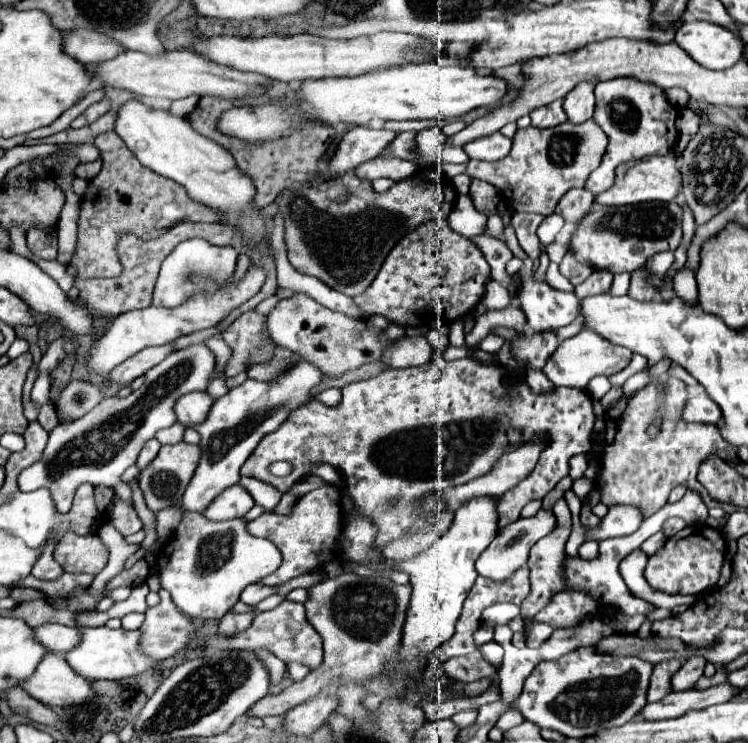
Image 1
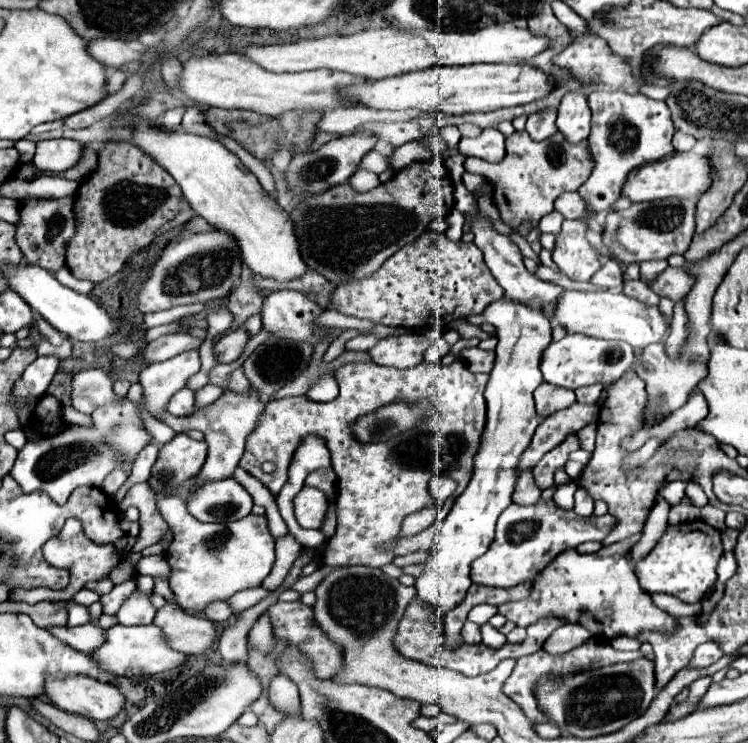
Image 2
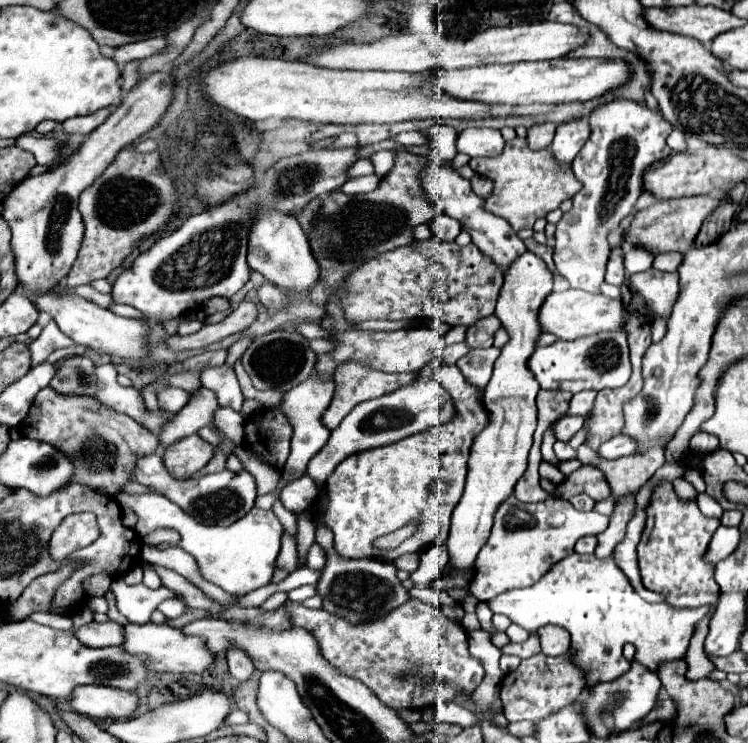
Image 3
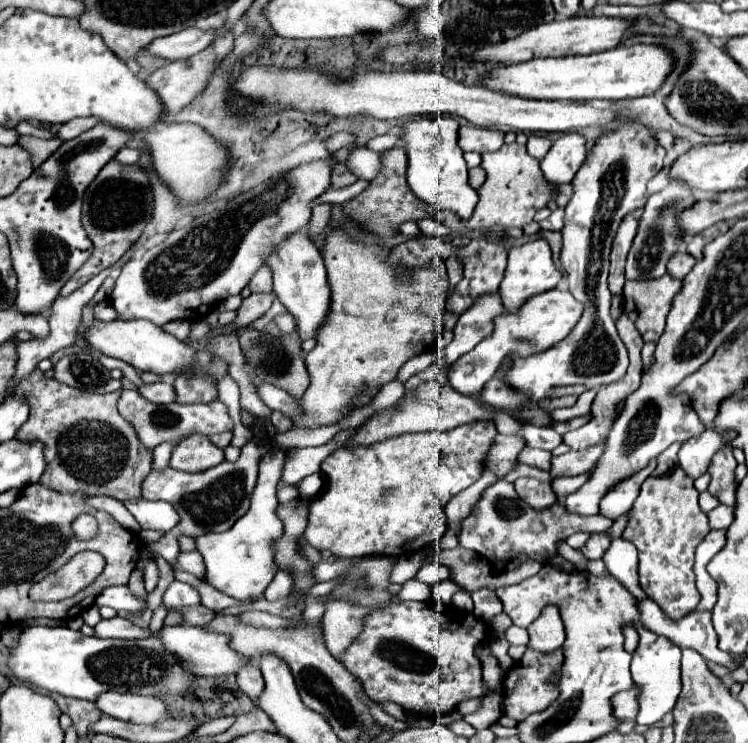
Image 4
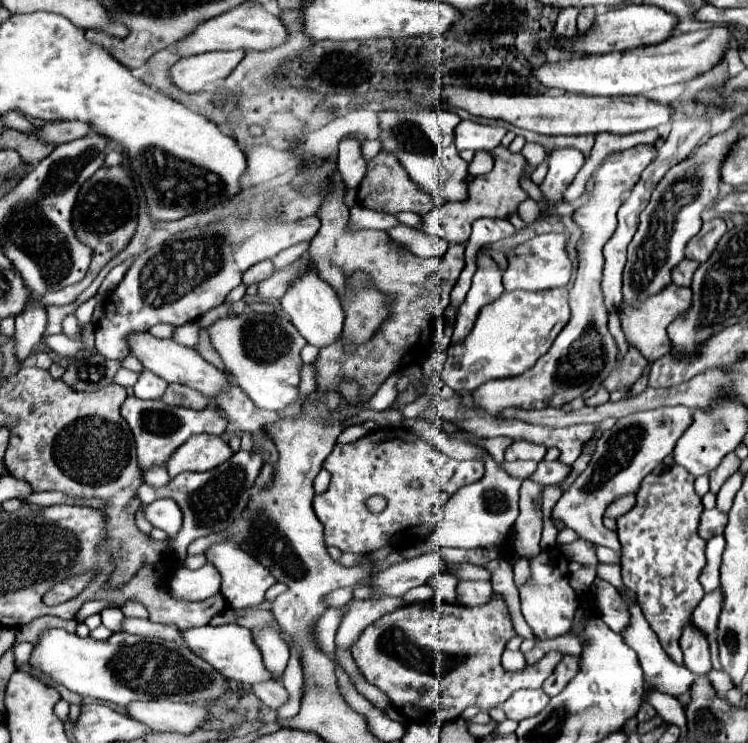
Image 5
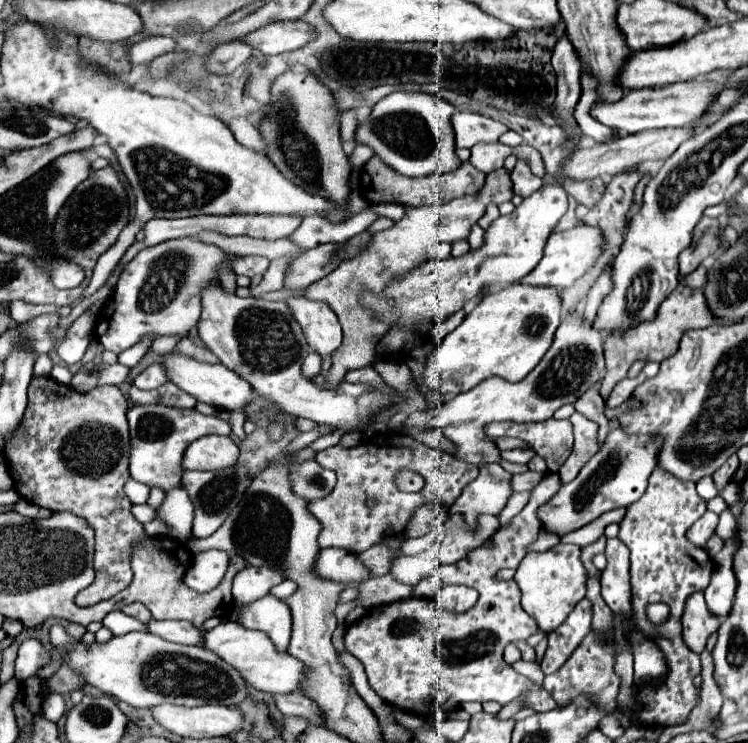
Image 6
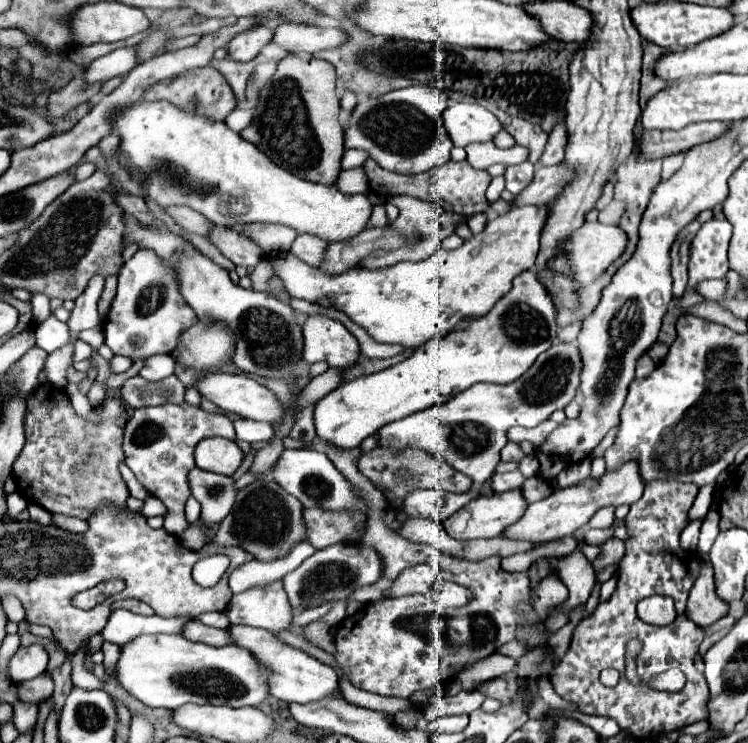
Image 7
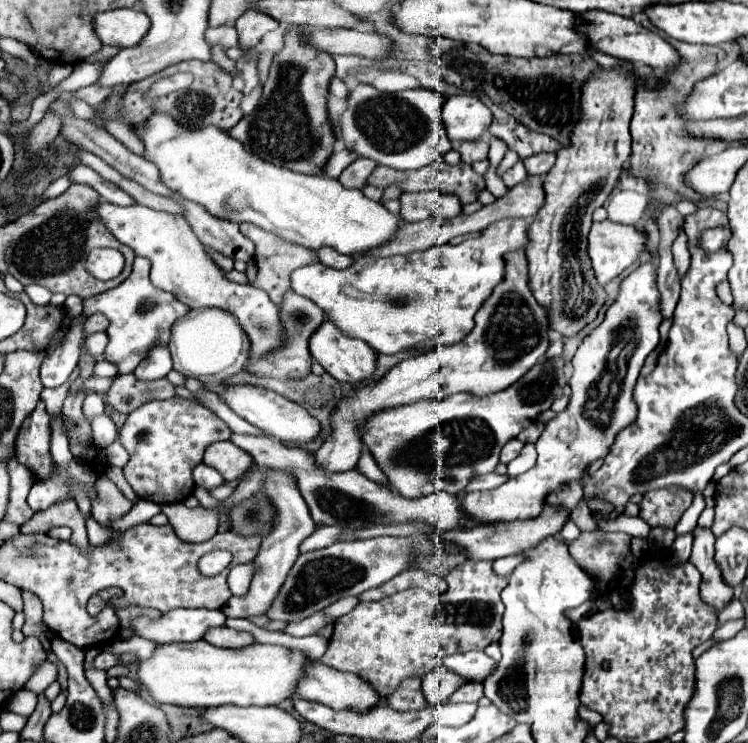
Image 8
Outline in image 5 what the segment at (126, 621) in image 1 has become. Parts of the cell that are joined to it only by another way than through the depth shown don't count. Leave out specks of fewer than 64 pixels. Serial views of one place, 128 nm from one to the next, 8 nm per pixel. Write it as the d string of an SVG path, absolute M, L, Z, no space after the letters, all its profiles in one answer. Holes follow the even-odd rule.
M210 562L198 570L178 568L170 576L170 594L180 600L210 598L216 590L220 590L220 572ZM90 600L90 602L86 602L86 604L80 608L80 614L78 614L78 622L86 620L90 614L96 614L96 612L100 612L102 608L104 608L104 602L100 602L100 600Z

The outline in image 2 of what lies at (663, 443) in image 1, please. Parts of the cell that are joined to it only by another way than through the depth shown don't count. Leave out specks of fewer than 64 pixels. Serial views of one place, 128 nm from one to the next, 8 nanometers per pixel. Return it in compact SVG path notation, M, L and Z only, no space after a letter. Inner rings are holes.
M632 370L626 372L618 382L606 386L606 400L600 410L600 420L596 428L596 450L578 478L578 488L586 490L594 500L604 500L608 504L608 512L616 518L616 526L602 540L604 546L642 532L648 512L654 506L656 494L664 482L672 482L678 478L686 482L696 482L696 468L730 468L732 464L728 456L722 454L716 440L696 428L688 428L664 442L664 446L656 450L646 466L624 472L622 460L628 456L628 452L620 450L620 438L640 428L640 422L636 422L636 414L640 412L640 406L644 406L644 402L644 382Z

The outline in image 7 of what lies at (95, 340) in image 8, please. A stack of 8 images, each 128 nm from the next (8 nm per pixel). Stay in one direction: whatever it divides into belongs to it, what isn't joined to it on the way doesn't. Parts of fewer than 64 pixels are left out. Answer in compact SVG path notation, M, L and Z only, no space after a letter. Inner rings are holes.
M76 342L76 350L74 350L74 362L80 362L80 360L86 360L86 358L90 358L94 354L94 348L90 346L90 344L86 344L86 342Z

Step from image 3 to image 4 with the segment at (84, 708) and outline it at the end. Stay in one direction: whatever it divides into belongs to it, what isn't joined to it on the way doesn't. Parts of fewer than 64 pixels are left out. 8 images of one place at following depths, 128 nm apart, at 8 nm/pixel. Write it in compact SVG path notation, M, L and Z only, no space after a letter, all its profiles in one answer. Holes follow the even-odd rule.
M108 692L108 694L102 694L96 700L96 704L104 714L134 722L134 724L158 724L170 718L168 706L156 696Z

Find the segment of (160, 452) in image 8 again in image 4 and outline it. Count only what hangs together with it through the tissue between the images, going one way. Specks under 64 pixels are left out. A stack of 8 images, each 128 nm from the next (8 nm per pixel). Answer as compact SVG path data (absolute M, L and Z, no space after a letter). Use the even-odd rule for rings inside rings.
M122 390L122 396L118 400L118 412L134 426L140 442L144 444L146 450L154 450L158 444L164 442L178 442L186 436L192 434L218 434L218 432L226 432L232 430L232 420L228 416L226 406L220 400L214 400L210 404L154 404L148 402L144 398L140 398L140 394L136 394L136 390Z

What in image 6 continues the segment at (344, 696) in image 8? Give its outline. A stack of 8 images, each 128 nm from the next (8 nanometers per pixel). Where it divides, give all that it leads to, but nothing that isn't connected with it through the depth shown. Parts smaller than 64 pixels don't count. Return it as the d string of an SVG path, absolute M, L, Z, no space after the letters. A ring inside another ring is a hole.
M224 622L204 632L204 646L220 654L220 658L224 658L226 662L236 664L240 674L244 674L244 678L248 678L248 684L252 684L256 690L270 694L292 694L302 690L302 682L306 678L306 666L292 654L276 650L268 634L262 634L258 630L248 630L238 622Z

